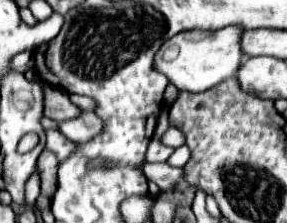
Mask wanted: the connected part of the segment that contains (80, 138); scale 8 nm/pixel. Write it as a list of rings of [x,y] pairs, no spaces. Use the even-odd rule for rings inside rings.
[[[84,112],[80,118],[60,122],[60,132],[78,144],[92,140],[96,134],[102,132],[102,128],[104,128],[104,124],[94,112]]]

